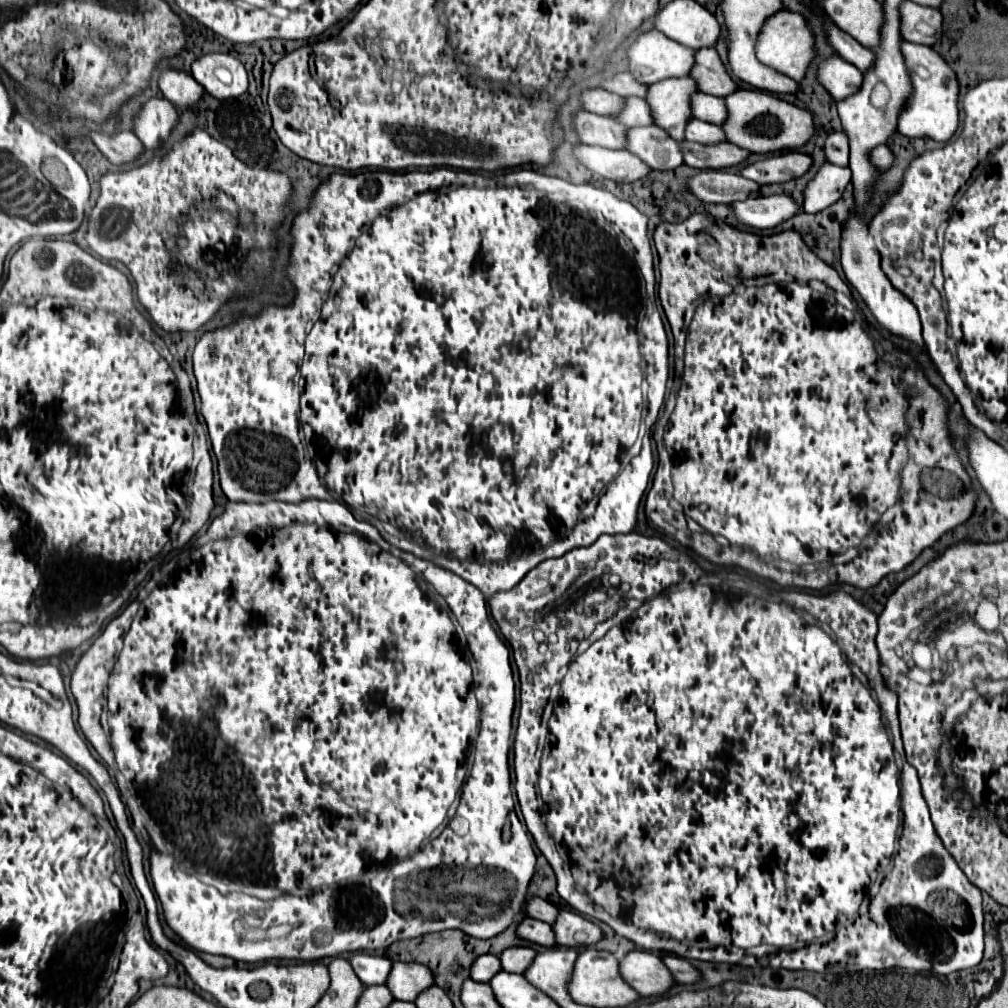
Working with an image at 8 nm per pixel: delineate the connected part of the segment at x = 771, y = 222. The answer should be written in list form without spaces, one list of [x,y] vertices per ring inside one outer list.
[[[788,195],[754,197],[746,201],[736,201],[730,205],[738,223],[754,229],[772,229],[778,223],[794,217],[798,205]]]

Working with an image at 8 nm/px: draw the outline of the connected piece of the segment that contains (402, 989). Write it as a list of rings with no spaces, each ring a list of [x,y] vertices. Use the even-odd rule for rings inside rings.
[[[392,963],[392,971],[386,979],[386,987],[390,989],[394,999],[414,1001],[420,991],[434,985],[432,973],[426,965],[420,963]]]

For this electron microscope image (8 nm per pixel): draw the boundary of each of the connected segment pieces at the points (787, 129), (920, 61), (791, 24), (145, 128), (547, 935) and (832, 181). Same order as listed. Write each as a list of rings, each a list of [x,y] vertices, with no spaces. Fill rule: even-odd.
[[[738,89],[730,95],[726,95],[724,103],[726,103],[728,117],[726,117],[726,123],[722,123],[720,127],[724,129],[726,141],[734,143],[746,151],[772,153],[772,151],[802,147],[814,133],[812,113],[808,113],[806,109],[800,109],[796,105],[790,105],[778,97],[772,97],[770,93]]]
[[[906,39],[900,41],[900,51],[904,55],[906,65],[922,65],[928,69],[928,77],[922,79],[918,75],[910,75],[912,79],[912,93],[904,101],[902,109],[898,111],[898,131],[906,137],[928,137],[934,141],[948,141],[954,131],[958,129],[958,81],[946,61],[934,53],[926,45],[910,43]]]
[[[778,11],[778,13],[770,15],[764,21],[764,25],[760,27],[754,51],[756,51],[756,57],[760,63],[792,77],[794,81],[800,81],[806,73],[810,59],[814,57],[814,39],[812,39],[812,33],[806,27],[802,15],[790,13],[790,11]]]
[[[150,97],[134,115],[132,129],[146,149],[156,149],[160,141],[168,137],[176,119],[178,113],[170,101],[164,97]]]
[[[522,919],[522,923],[516,927],[516,935],[526,939],[526,941],[532,941],[532,943],[538,943],[538,945],[544,945],[544,947],[552,947],[556,941],[554,941],[554,935],[552,935],[552,929],[548,923],[544,921],[536,921],[536,919]]]
[[[832,163],[820,165],[814,179],[810,179],[804,187],[804,205],[806,213],[818,213],[832,203],[836,203],[850,181],[850,167],[838,167]]]

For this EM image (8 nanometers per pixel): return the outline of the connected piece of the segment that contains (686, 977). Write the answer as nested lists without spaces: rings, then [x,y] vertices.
[[[664,955],[662,963],[670,969],[674,981],[678,981],[678,983],[694,983],[700,975],[686,959],[676,957],[676,955]]]

